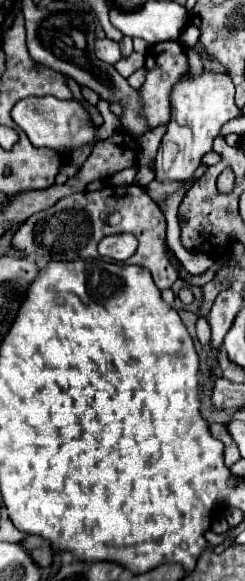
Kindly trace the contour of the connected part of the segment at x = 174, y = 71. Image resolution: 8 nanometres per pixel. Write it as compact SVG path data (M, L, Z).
M164 41L164 43L156 43L148 49L146 53L146 81L140 89L140 101L142 101L142 117L146 119L146 125L150 129L166 125L170 119L170 103L168 103L168 91L172 89L172 83L176 83L176 79L186 71L188 67L188 59L186 53L182 49L180 43L176 41Z

